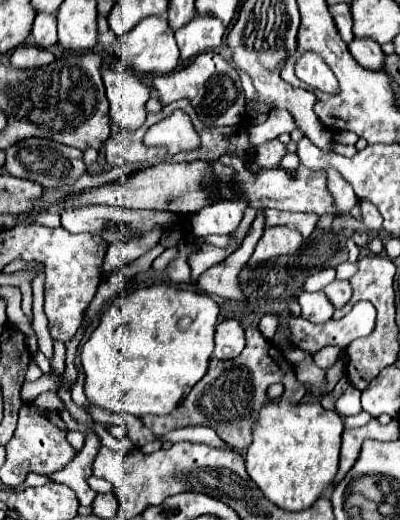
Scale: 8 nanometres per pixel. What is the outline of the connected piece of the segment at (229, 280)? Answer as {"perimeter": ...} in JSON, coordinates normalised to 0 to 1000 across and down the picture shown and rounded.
{"perimeter":[[[650,408],[620,446],[620,454],[610,458],[605,473],[575,488],[560,508],[540,508],[530,515],[520,515],[500,535],[495,535],[495,554],[515,565],[545,565],[555,573],[570,577],[595,577],[595,523],[600,515],[615,512],[615,504],[625,500],[640,462],[650,462],[655,446],[660,446],[660,412]]]}

